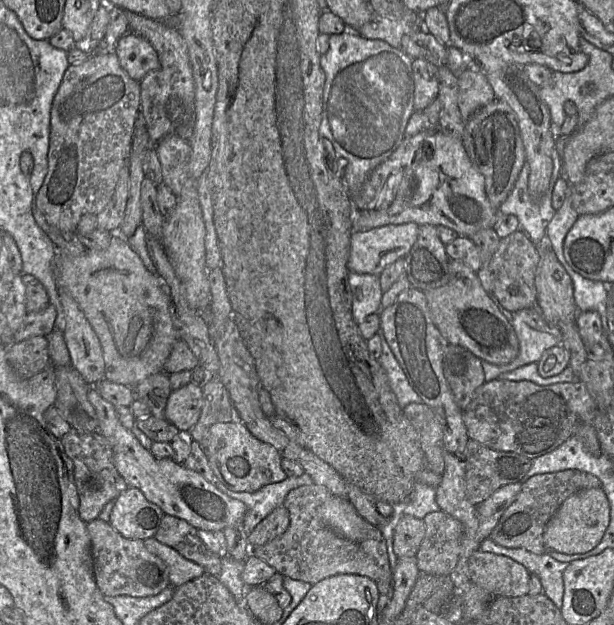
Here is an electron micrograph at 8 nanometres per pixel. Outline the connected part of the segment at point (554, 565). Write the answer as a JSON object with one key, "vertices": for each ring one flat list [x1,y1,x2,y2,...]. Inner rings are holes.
{"vertices":[[490,537,479,543,479,550,504,555,522,564,531,574,540,578,543,592,554,604,561,609,564,596,563,573,567,562,560,562,548,552,534,554,523,548,507,548,495,543]]}

